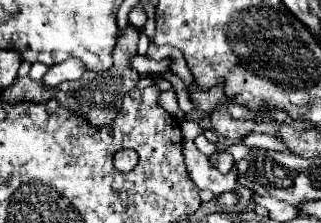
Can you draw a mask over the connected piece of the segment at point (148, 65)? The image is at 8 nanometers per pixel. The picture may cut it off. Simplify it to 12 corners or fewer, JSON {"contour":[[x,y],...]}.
{"contour":[[135,55],[131,67],[141,75],[165,73],[171,61]]}

